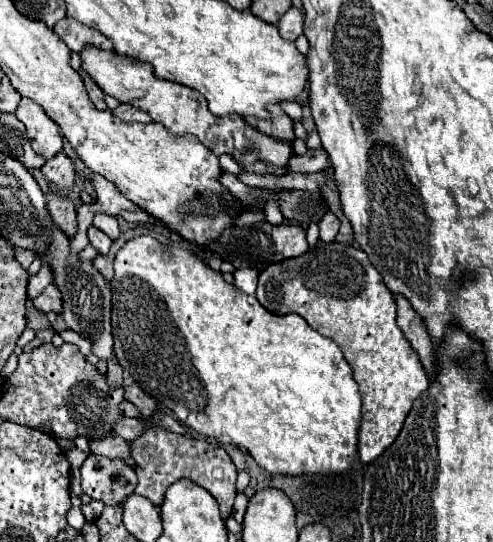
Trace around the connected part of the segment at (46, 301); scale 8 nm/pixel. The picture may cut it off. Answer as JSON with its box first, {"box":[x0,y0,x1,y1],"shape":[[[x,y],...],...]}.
{"box":[33,284,63,314],"shape":[[[49,284],[49,286],[41,292],[41,296],[33,300],[33,304],[35,304],[35,308],[37,308],[39,312],[43,312],[43,314],[47,314],[47,312],[61,314],[61,312],[63,312],[63,298],[61,298],[61,292],[59,292],[59,288],[57,288],[55,284]]]}

